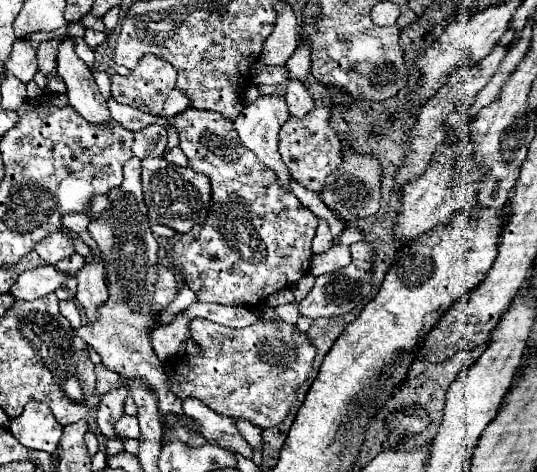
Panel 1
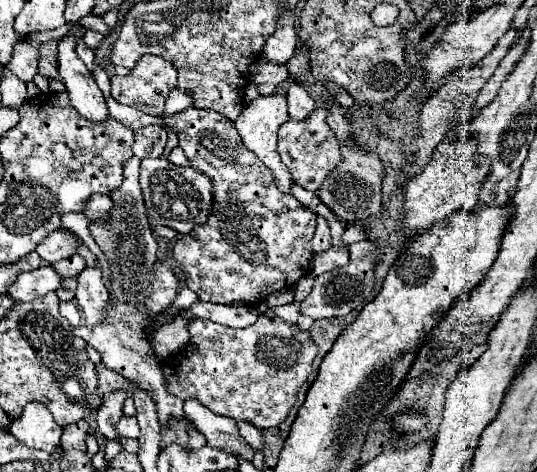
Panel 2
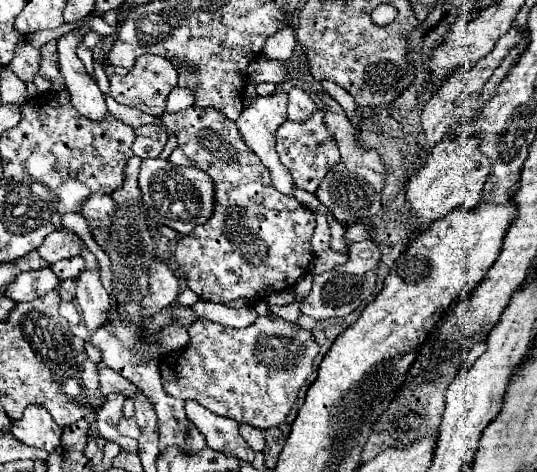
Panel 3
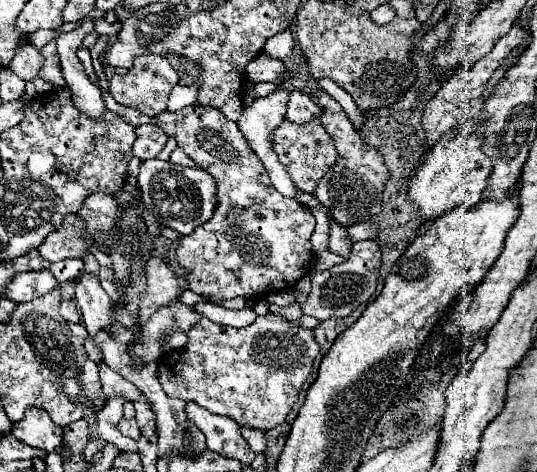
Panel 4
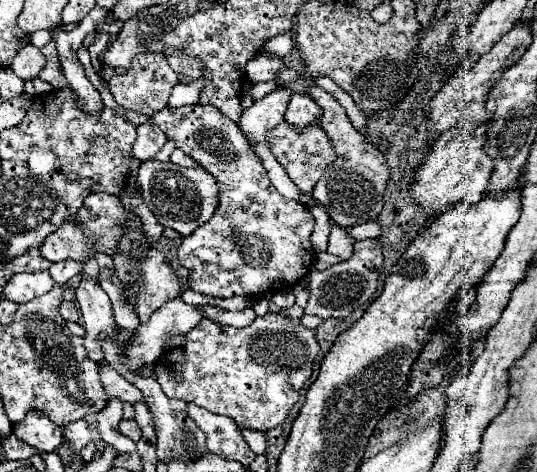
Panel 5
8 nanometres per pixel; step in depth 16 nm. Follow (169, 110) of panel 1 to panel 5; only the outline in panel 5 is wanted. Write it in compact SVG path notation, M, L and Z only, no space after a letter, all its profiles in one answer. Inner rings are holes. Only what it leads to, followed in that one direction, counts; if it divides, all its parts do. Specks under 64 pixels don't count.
M194 80L192 84L176 84L170 96L168 106L170 108L180 108L184 104L194 104L200 98L200 90L204 88L202 80Z

